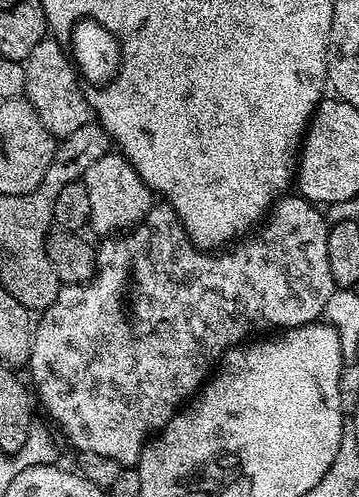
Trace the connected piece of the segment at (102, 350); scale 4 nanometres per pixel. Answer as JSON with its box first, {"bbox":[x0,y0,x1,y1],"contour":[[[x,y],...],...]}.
{"bbox":[28,196,336,439],"contour":[[[290,196],[279,197],[270,207],[264,224],[247,233],[241,240],[235,241],[232,248],[222,248],[217,252],[199,250],[187,236],[182,221],[178,219],[169,204],[151,206],[146,217],[137,226],[101,239],[102,247],[100,245],[97,247],[94,274],[91,278],[81,285],[63,285],[55,302],[41,311],[39,318],[42,319],[38,318],[33,327],[28,374],[30,378],[38,374],[38,381],[32,384],[37,401],[39,403],[42,401],[46,405],[47,412],[59,422],[58,426],[62,434],[67,430],[74,430],[74,434],[82,434],[82,426],[78,426],[78,422],[86,418],[86,422],[90,422],[90,426],[98,426],[98,430],[102,430],[106,438],[126,438],[126,434],[144,434],[149,439],[155,432],[167,426],[183,403],[207,381],[208,375],[215,369],[216,363],[227,350],[254,336],[249,334],[254,334],[257,330],[274,332],[279,328],[309,326],[311,322],[319,321],[323,317],[325,305],[336,289],[332,280],[332,268],[328,268],[330,226],[325,213],[315,203],[308,202],[301,196],[286,197]]]}

